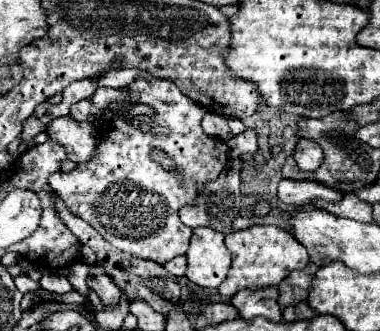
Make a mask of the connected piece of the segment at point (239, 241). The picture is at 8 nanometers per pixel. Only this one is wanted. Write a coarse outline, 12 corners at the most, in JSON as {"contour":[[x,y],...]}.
{"contour":[[282,226],[226,236],[232,266],[218,288],[276,286],[308,264],[306,248]]}

